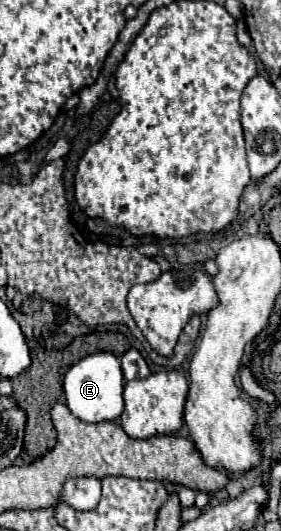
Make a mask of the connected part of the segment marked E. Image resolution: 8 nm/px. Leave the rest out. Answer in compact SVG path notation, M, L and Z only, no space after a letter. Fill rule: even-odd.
M112 352L88 354L82 360L78 360L64 376L66 406L82 422L116 420L124 410L122 388L124 388L124 376L122 376L120 360Z

